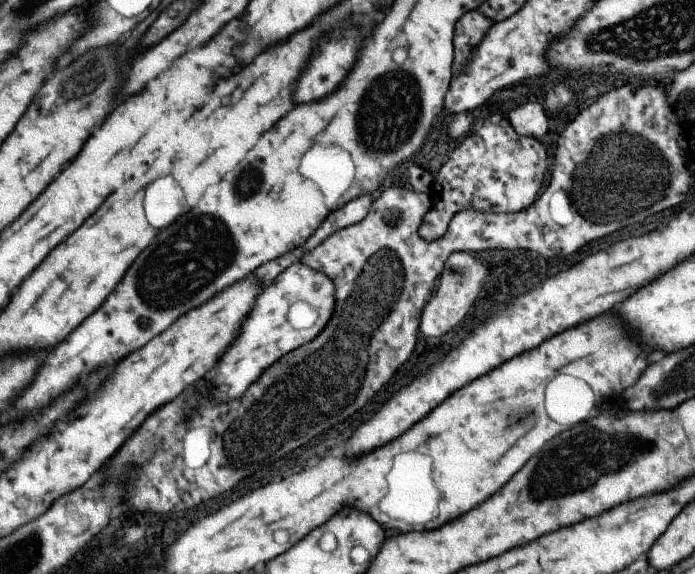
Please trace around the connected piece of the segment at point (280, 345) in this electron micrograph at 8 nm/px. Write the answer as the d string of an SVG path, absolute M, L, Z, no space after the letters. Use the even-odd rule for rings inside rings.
M299 262L290 264L281 274L275 277L273 282L264 286L259 296L255 298L253 308L249 310L249 314L241 322L237 338L227 346L227 350L223 352L219 362L215 364L215 372L209 378L211 386L207 388L207 392L211 392L211 394L207 394L207 396L213 398L215 402L231 402L231 400L241 398L245 388L255 378L259 378L263 370L269 368L284 354L313 340L323 330L327 320L331 318L333 306L335 306L335 288L325 274L311 270L309 266ZM297 300L313 302L315 308L319 310L317 322L307 330L293 330L289 326L287 310Z

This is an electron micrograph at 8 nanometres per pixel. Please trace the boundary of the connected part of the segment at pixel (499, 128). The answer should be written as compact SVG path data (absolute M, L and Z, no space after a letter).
M493 112L481 122L481 126L475 132L461 140L461 144L447 156L447 162L437 170L437 176L427 192L430 208L421 220L418 229L420 238L427 242L437 240L445 233L449 220L464 209L474 209L483 213L515 213L517 210L525 210L533 204L535 196L539 194L539 186L545 178L547 164L547 152L538 140L529 136L517 136L508 118L499 112Z

